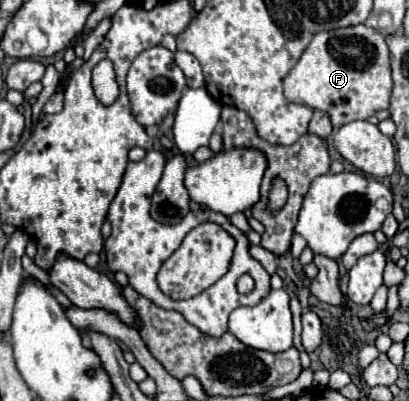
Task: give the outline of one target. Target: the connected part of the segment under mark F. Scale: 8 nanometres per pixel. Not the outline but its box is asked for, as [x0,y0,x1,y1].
[283,24,393,128]

